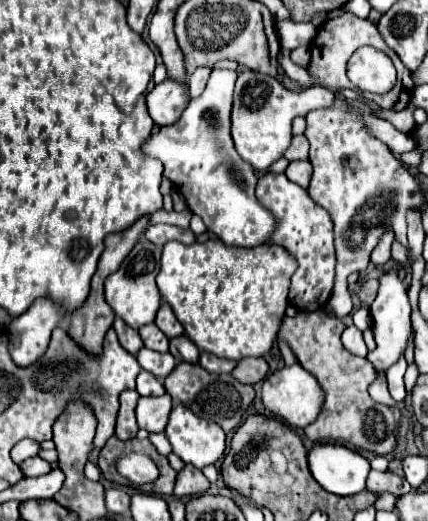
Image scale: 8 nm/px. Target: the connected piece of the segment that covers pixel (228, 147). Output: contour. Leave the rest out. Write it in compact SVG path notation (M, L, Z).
M212 69L204 93L190 99L178 123L160 127L148 139L144 151L164 163L164 177L184 195L188 209L202 217L208 231L216 233L226 245L252 247L268 243L276 229L274 215L256 199L256 173L244 163L230 137L230 109L236 71Z

